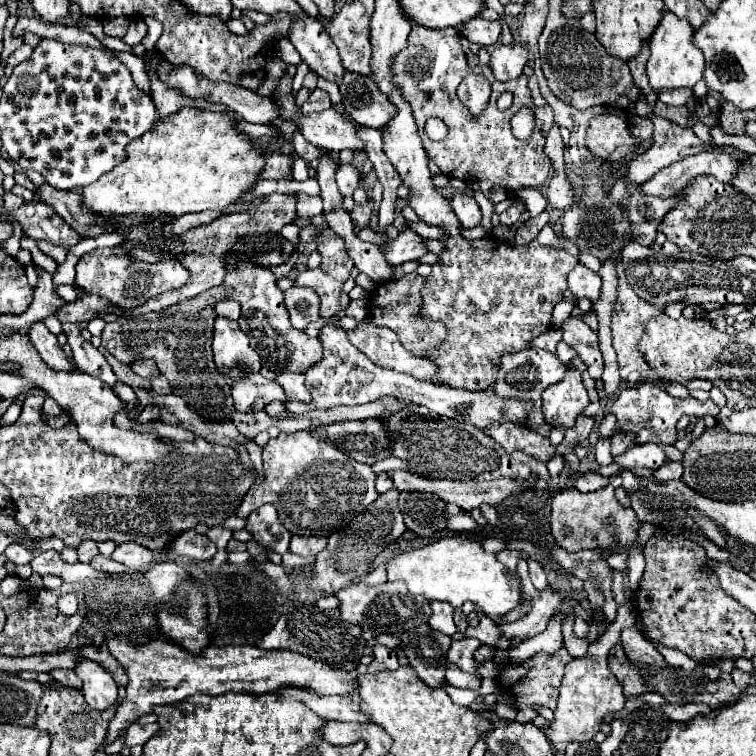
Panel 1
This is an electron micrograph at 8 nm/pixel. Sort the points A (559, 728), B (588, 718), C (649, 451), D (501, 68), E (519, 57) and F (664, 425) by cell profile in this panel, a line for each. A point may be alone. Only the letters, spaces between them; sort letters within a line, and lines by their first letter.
A B
C
D E
F

